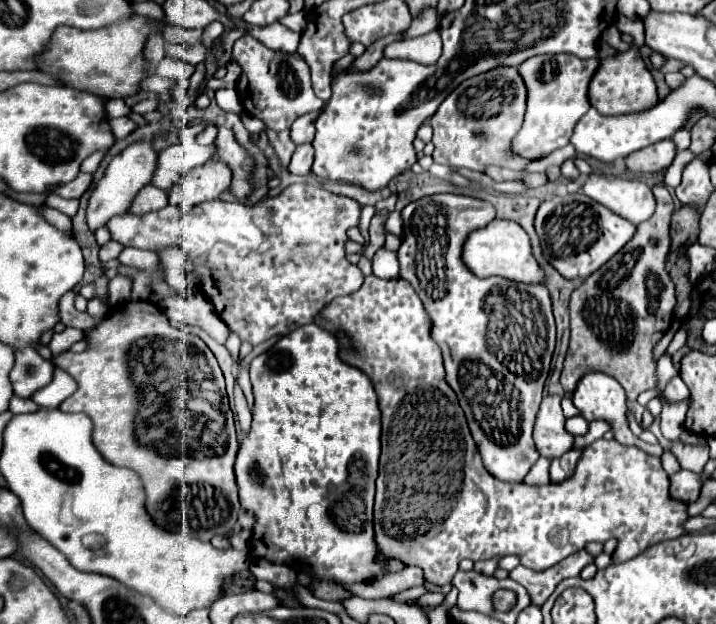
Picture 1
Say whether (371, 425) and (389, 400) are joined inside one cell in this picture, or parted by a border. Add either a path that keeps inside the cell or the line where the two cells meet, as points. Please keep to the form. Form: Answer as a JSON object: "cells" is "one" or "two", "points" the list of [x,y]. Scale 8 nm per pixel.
{"cells":"two","points":[[340,348],[340,358],[346,364],[361,369],[370,377],[379,398],[382,413],[379,475]]}

